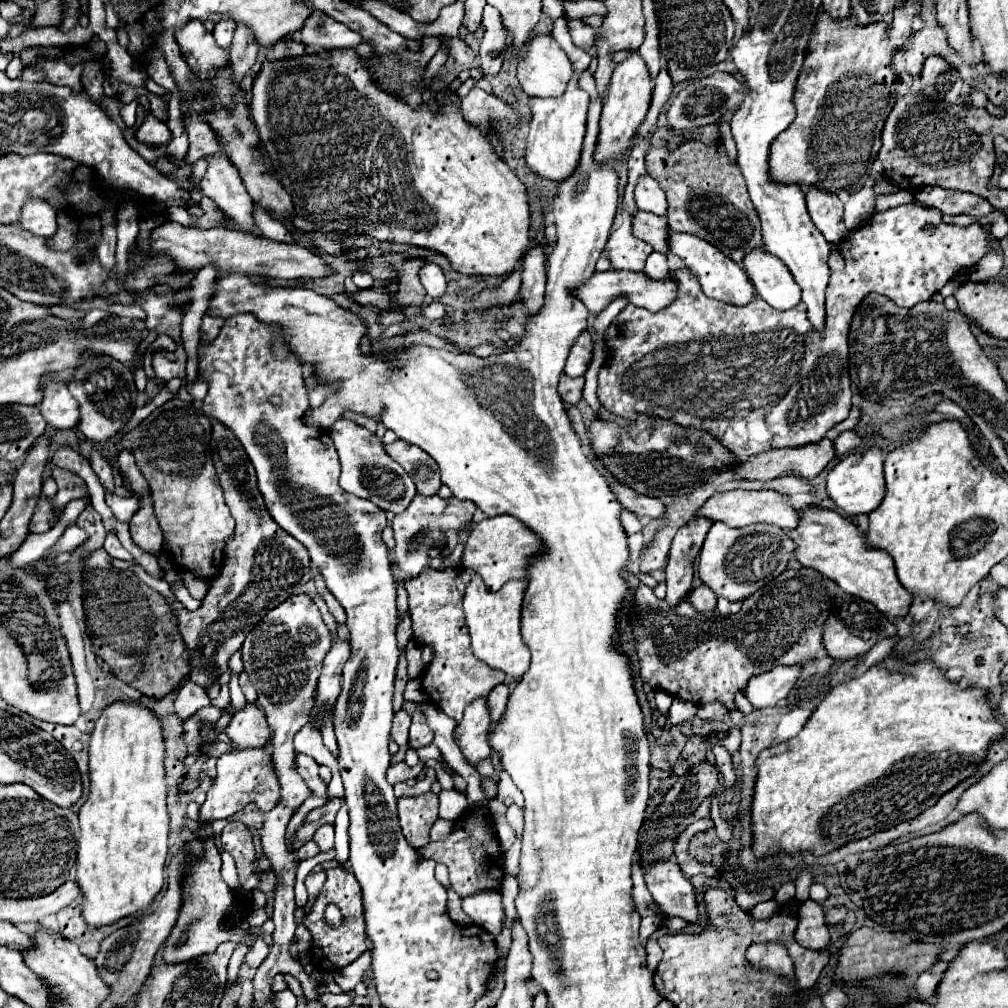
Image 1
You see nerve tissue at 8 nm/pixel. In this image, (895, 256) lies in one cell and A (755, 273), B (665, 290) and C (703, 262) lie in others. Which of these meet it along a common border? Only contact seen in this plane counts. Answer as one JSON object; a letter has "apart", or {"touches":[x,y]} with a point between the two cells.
{"A":{"touches":[774,306]},"B":{"touches":[660,308]},"C":{"touches":[716,298]}}

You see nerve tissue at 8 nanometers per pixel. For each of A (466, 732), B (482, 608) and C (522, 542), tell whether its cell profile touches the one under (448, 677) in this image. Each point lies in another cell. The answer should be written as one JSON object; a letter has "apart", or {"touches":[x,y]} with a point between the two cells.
{"A":{"touches":[467,705]},"B":{"touches":[470,636]},"C":{"touches":[466,568]}}

